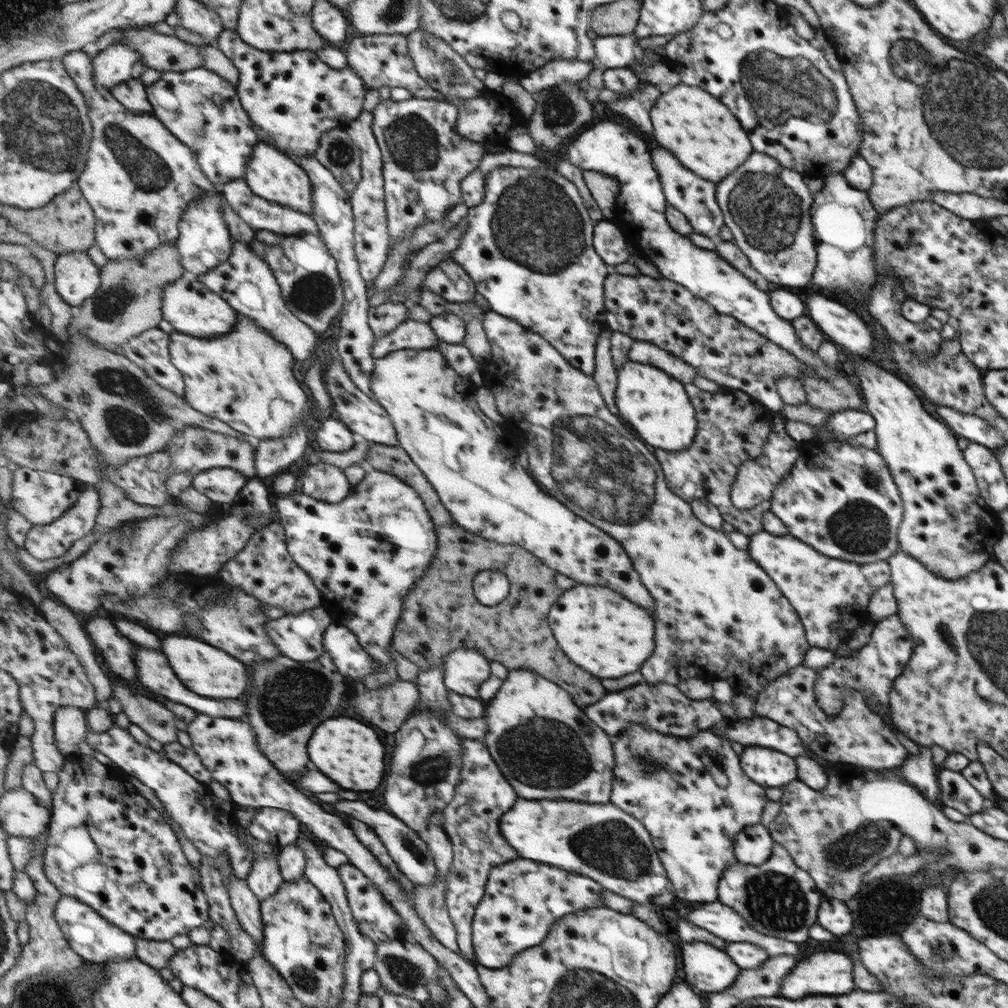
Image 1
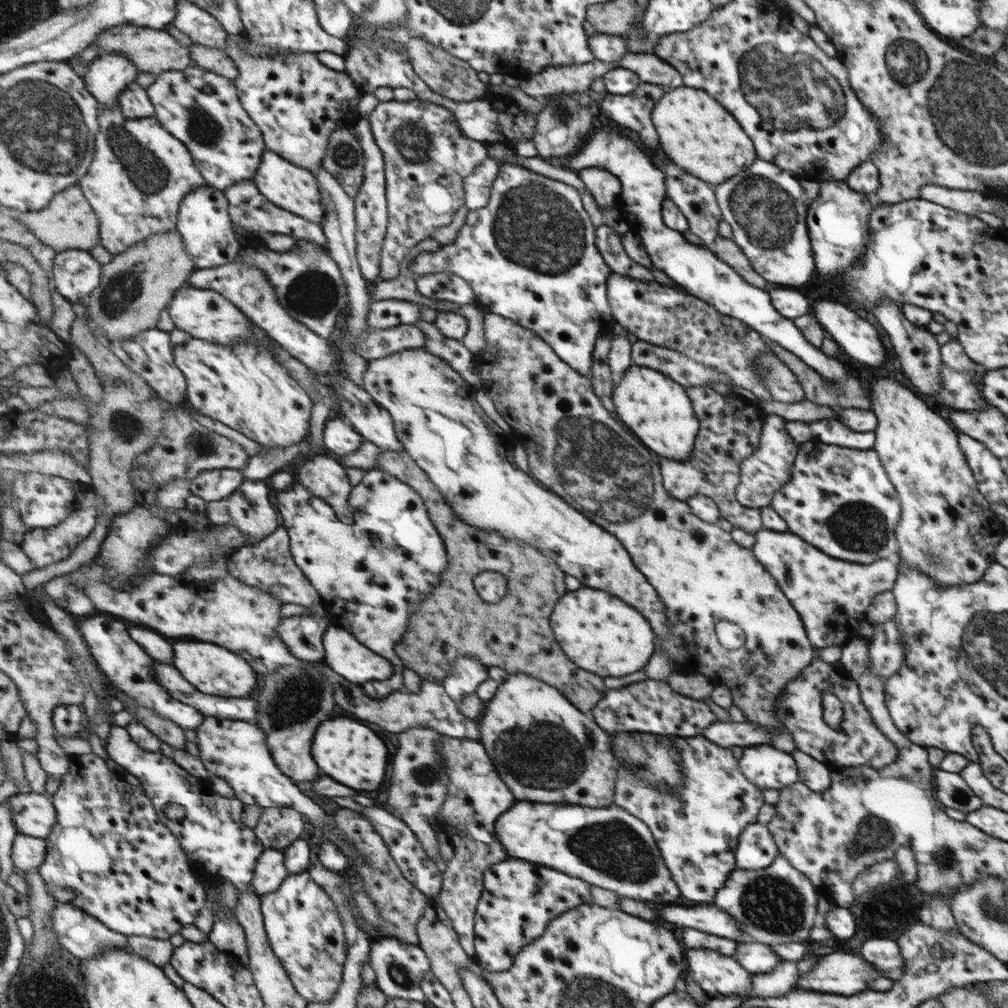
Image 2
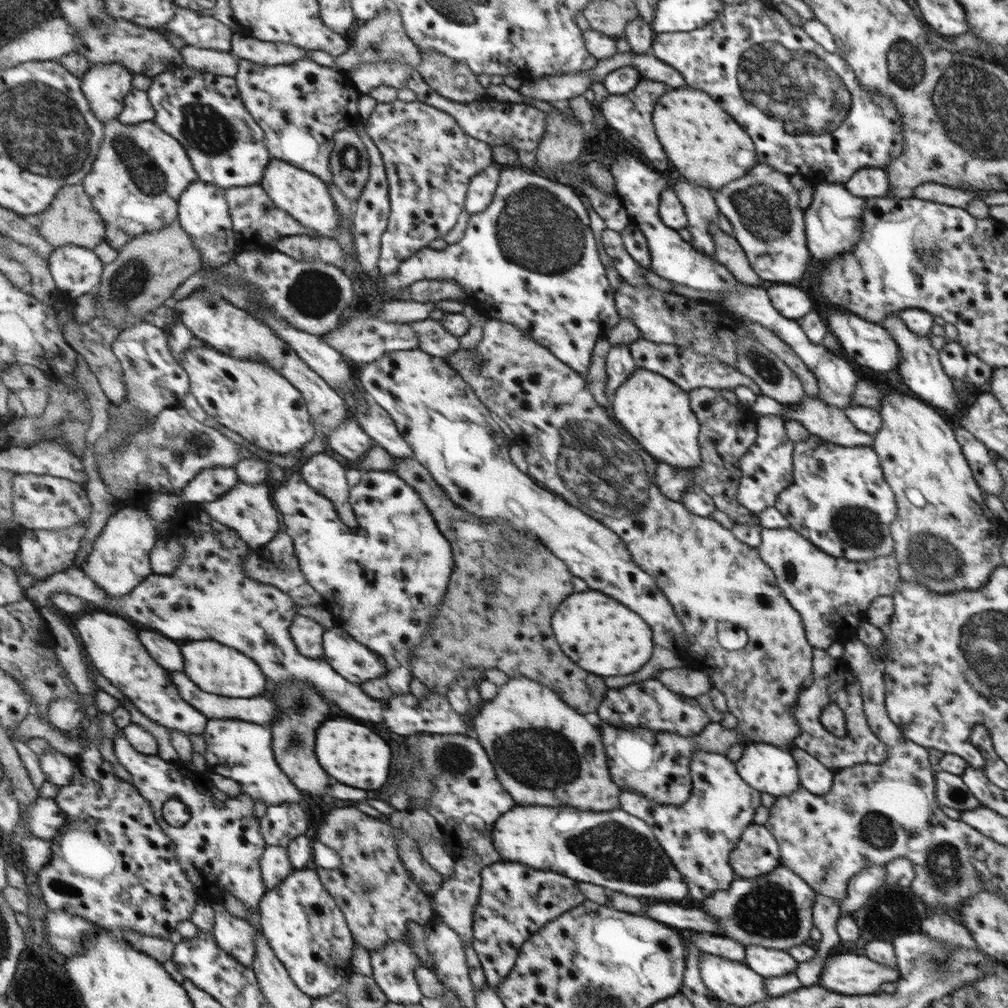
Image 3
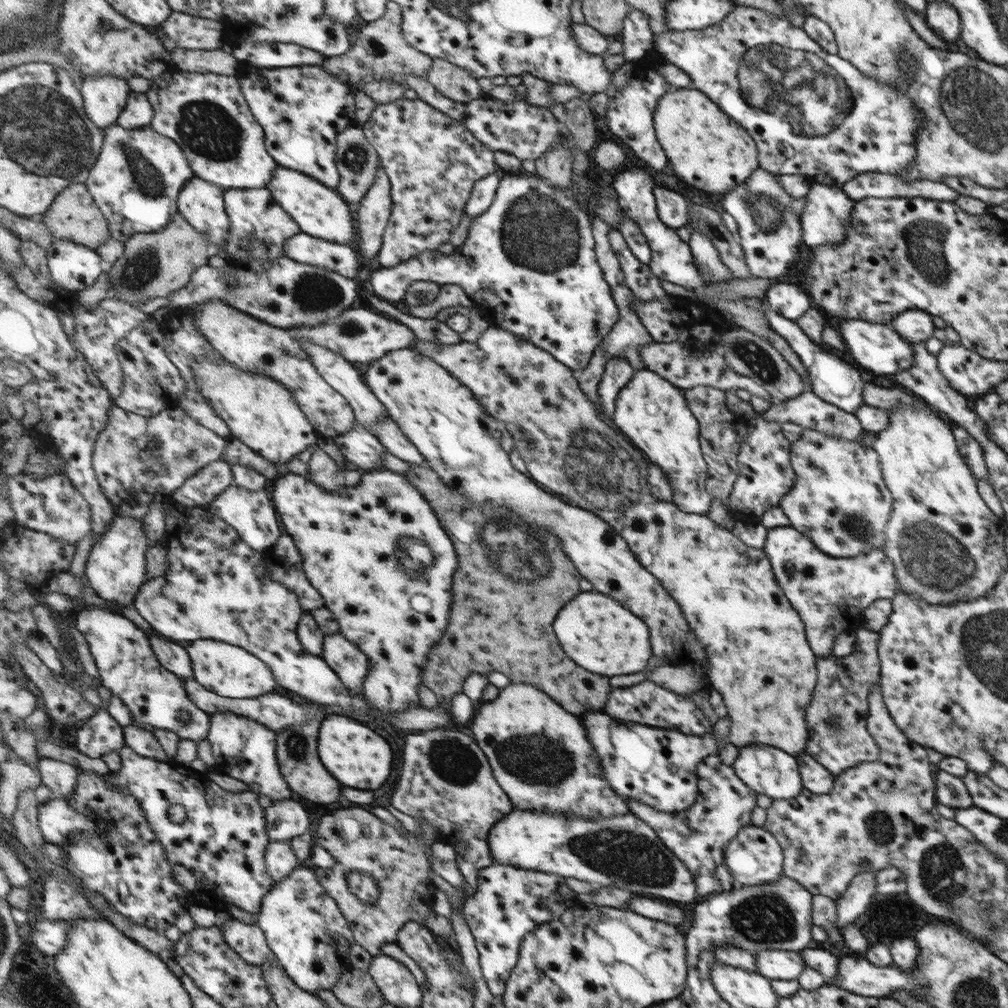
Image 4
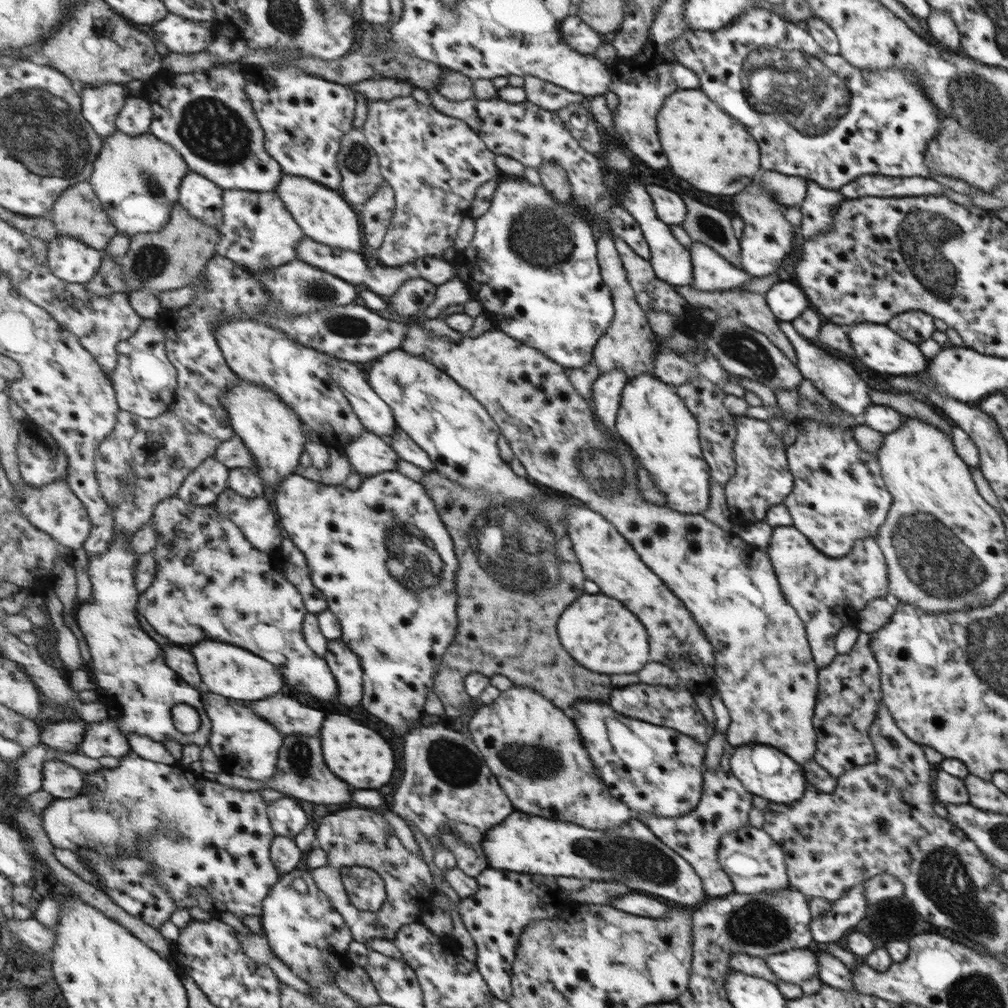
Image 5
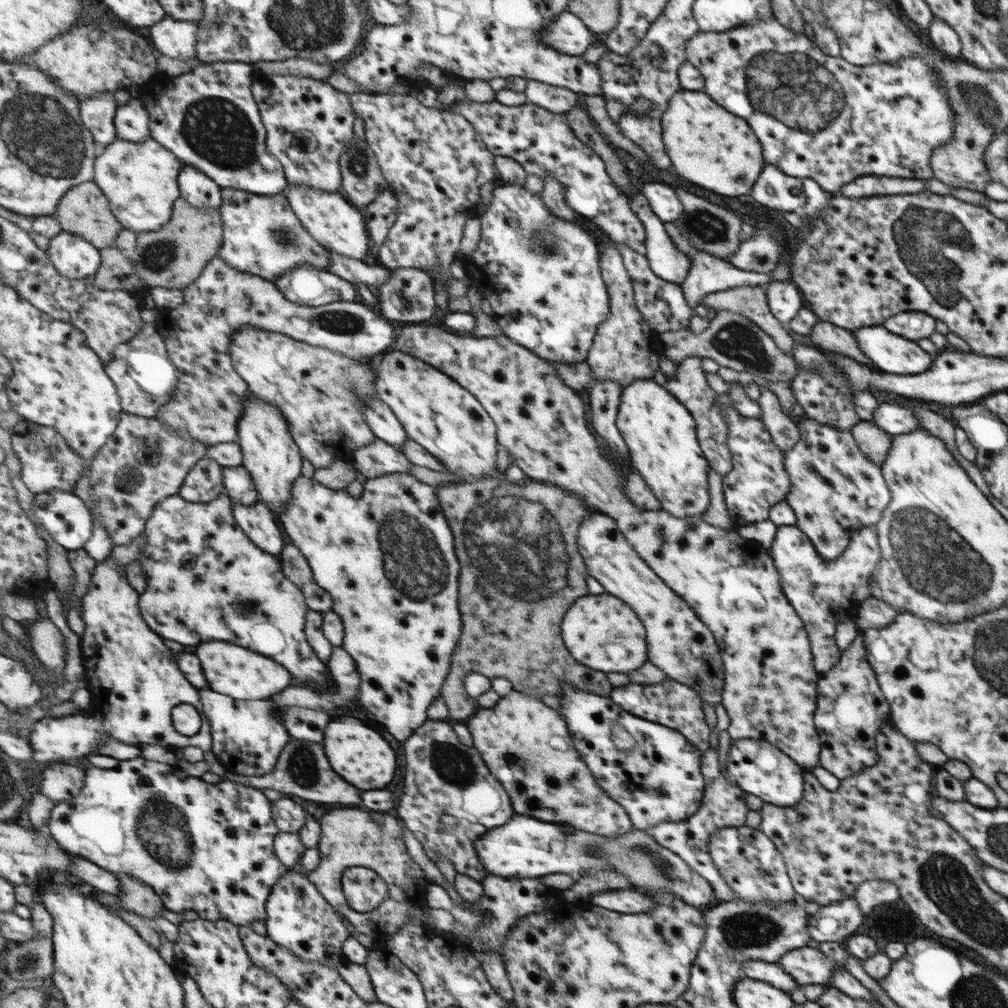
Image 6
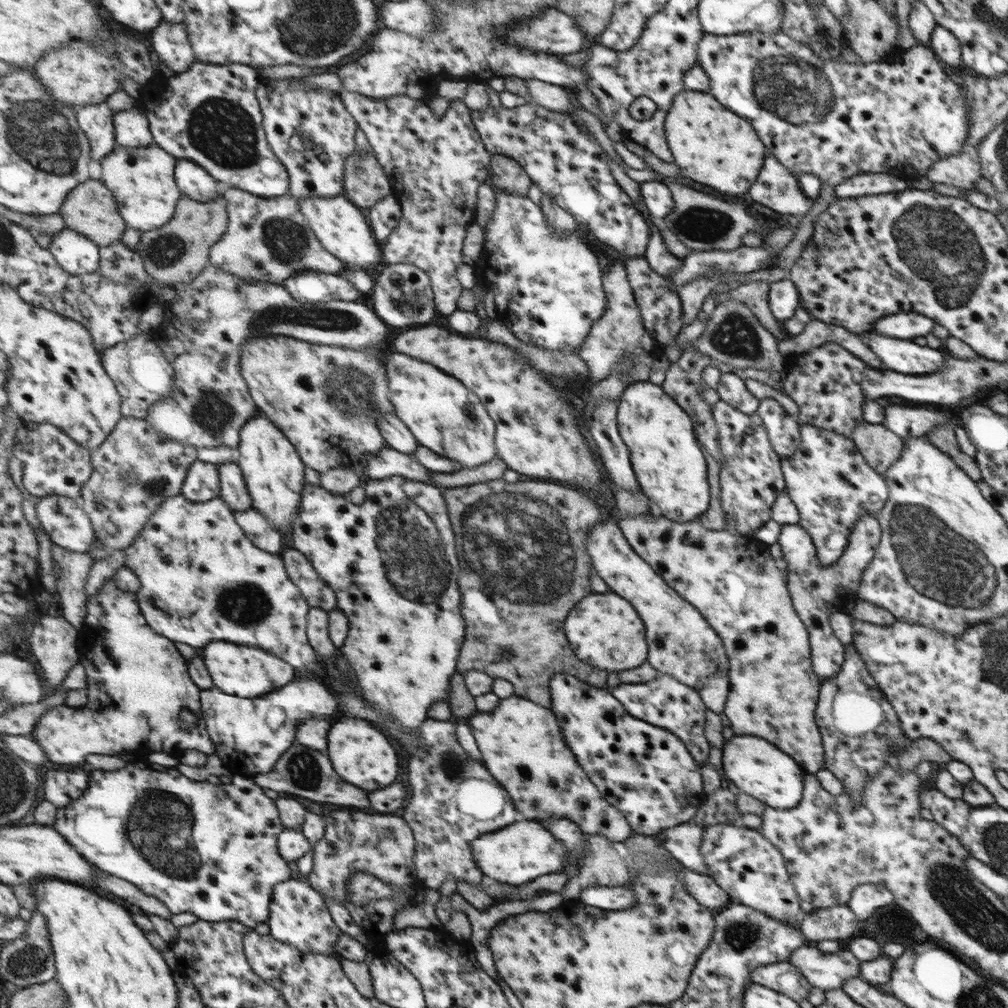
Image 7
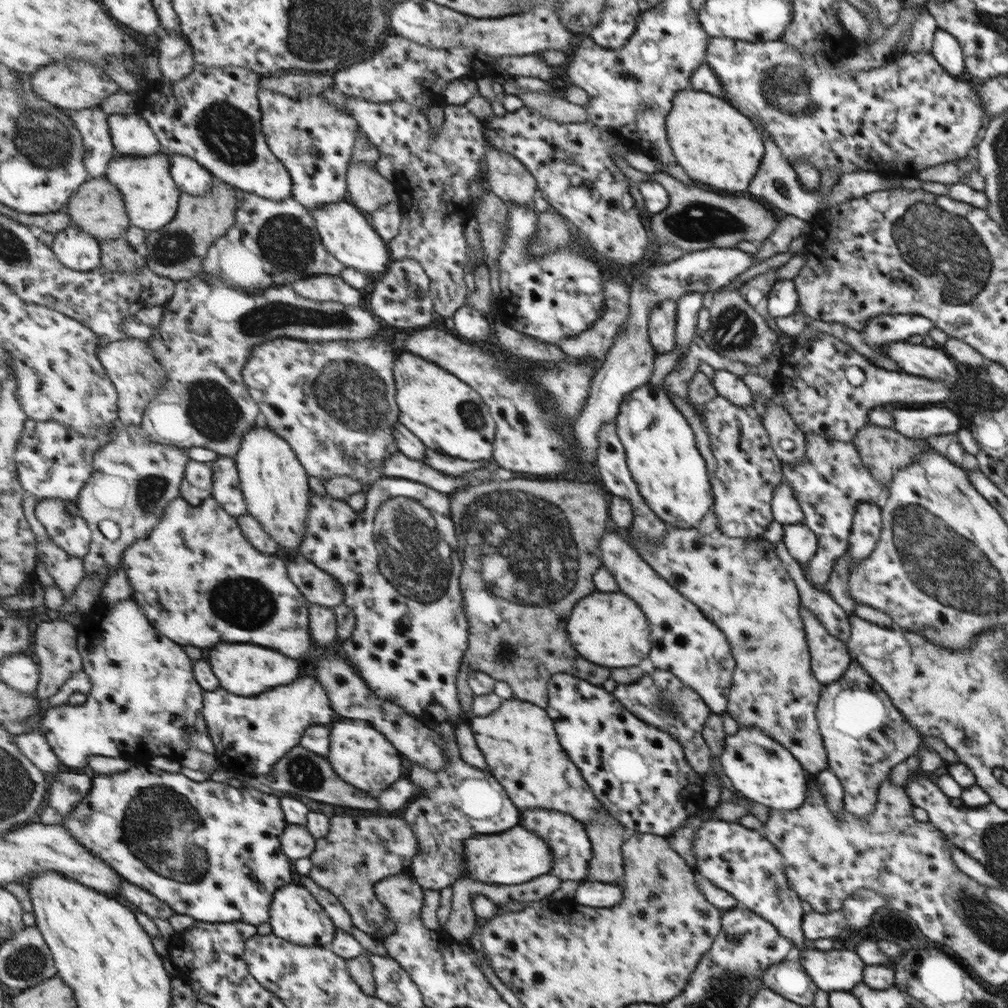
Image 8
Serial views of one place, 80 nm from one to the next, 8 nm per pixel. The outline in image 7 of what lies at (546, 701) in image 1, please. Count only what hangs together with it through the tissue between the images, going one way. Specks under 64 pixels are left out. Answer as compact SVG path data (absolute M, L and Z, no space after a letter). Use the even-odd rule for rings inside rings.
M515 694L511 698L501 700L499 707L493 712L477 713L467 721L482 752L483 763L490 769L490 774L507 788L511 798L515 800L515 806L527 818L568 818L581 828L583 834L599 833L616 845L633 834L626 817L610 805L599 792L598 786L591 781L590 774L579 766L575 753L571 752L571 748L565 742L565 733L553 710Z

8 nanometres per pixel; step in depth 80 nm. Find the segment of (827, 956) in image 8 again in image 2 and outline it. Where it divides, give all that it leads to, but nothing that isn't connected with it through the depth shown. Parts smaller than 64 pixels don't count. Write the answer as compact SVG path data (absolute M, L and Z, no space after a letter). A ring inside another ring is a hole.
M750 941L738 943L733 957L747 972L754 974L771 972L783 959L769 945Z

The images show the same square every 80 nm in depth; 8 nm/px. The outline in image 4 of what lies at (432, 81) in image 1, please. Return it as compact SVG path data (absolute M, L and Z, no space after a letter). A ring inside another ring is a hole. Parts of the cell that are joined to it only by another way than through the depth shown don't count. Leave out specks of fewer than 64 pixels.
M434 58L427 80L436 86L437 91L453 101L471 102L484 96L477 78L468 70L442 58Z

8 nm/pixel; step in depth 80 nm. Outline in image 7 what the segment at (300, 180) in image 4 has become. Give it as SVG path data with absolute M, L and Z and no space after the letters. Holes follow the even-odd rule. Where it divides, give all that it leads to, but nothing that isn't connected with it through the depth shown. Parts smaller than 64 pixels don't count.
M345 195L297 200L299 210L306 216L311 230L331 254L353 268L365 271L378 270L384 266L383 244L375 238L365 211L353 201L349 201Z

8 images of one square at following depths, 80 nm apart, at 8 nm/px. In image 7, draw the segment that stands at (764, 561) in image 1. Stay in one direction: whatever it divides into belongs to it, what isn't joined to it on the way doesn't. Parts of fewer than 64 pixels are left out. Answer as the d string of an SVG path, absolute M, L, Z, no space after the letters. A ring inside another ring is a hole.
M873 513L863 515L857 520L857 524L850 532L849 542L837 562L822 567L817 559L817 549L814 547L810 533L798 524L780 525L780 533L775 546L779 546L784 566L782 567L787 579L787 588L793 601L793 607L797 611L800 621L810 633L811 657L813 658L813 670L819 680L833 680L842 669L845 660L845 646L834 635L833 628L829 623L830 612L833 609L841 610L841 604L836 595L836 588L842 586L851 594L853 601L858 599L857 588L861 582L863 570L873 560L878 542L881 539L881 528Z

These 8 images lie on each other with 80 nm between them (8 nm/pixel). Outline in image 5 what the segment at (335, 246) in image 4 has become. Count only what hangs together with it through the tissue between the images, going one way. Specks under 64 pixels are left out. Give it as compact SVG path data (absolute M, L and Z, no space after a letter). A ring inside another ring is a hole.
M523 178L501 182L495 192L491 209L476 219L475 239L469 248L463 251L464 256L459 266L454 266L453 261L427 256L413 264L399 267L377 264L370 268L361 253L333 248L307 236L295 247L295 252L298 253L297 258L302 261L339 276L351 284L365 284L384 299L395 296L399 287L412 278L421 277L436 285L461 279L469 286L473 299L483 304L485 311L499 316L495 316L495 322L499 324L497 328L546 353L551 360L558 361L566 368L583 368L594 360L594 348L611 322L614 311L609 287L599 278L597 238L593 234L591 224L581 218L577 207L573 202L561 205L559 201L555 201L543 184L531 184Z

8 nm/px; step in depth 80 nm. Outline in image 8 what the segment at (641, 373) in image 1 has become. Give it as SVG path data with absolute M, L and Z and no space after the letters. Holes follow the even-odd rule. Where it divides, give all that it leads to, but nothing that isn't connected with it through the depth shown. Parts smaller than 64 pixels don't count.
M648 382L632 391L619 408L615 432L624 450L627 470L649 510L666 524L691 528L697 526L701 517L712 508L712 489L705 461L695 447L693 431L666 393L659 385L653 386Z

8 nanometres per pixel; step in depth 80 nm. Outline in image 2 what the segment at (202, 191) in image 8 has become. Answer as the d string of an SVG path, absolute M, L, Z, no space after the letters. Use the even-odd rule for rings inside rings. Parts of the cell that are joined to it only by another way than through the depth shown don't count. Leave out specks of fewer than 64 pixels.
M203 186L203 188L197 188L195 192L187 194L187 198L182 202L181 210L178 212L178 232L183 236L183 244L185 244L187 252L190 252L190 255L194 258L195 264L198 266L197 269L225 266L238 258L242 246L235 236L233 226L234 222L230 215L226 193L214 187L205 188Z

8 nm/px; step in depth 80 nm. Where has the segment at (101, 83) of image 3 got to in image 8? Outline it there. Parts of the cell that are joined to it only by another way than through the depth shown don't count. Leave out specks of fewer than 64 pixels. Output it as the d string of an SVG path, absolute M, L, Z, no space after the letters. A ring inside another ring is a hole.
M100 107L87 108L71 114L86 145L84 154L90 179L106 177L107 166L115 157L114 140L107 114Z

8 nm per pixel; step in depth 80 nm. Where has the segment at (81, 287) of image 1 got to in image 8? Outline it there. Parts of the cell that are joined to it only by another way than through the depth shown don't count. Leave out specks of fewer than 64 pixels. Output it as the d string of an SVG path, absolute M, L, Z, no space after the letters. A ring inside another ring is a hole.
M75 225L56 233L55 241L50 247L64 265L76 271L87 272L102 266L101 243Z

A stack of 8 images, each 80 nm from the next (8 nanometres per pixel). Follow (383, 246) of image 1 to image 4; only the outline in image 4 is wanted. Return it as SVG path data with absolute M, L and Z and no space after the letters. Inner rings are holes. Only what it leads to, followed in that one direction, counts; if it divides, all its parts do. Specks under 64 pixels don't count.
M379 164L377 181L359 203L357 210L359 256L376 258L384 242L383 236L393 210L392 184L383 166Z

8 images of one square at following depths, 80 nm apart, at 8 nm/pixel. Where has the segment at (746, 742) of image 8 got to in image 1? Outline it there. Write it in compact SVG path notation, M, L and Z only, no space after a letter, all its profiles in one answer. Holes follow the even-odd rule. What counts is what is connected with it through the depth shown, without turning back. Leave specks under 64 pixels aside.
M745 746L739 762L745 776L763 788L784 787L795 780L795 760L776 749Z

